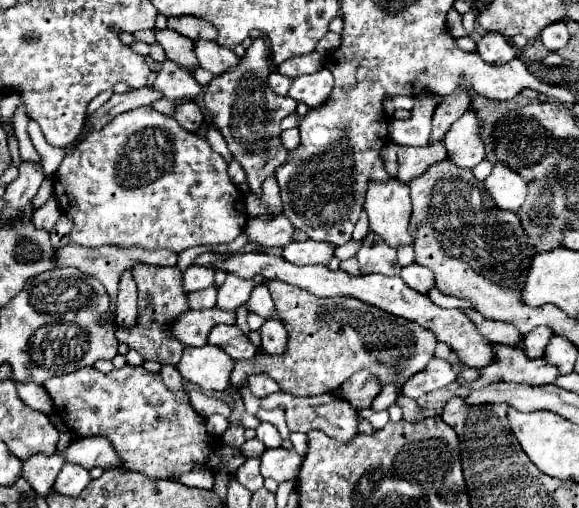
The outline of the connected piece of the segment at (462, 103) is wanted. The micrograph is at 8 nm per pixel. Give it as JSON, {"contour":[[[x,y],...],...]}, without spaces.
{"contour":[[[462,90],[462,94],[450,94],[450,96],[446,96],[446,100],[434,112],[430,144],[440,142],[446,136],[448,128],[468,110],[468,106],[470,106],[468,90]]]}

